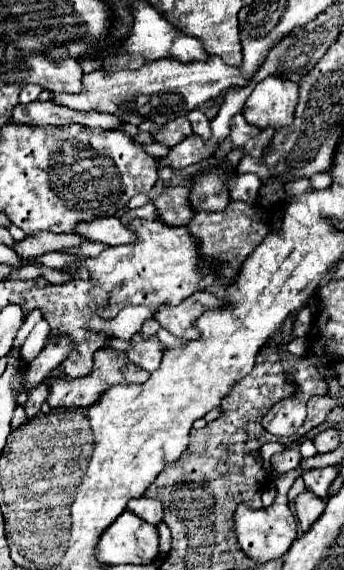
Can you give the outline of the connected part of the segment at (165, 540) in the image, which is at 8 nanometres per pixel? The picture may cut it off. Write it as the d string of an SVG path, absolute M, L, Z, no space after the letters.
M164 522L158 524L158 532L160 532L160 552L166 554L170 550L170 544L172 544L172 536L170 536L170 530Z

